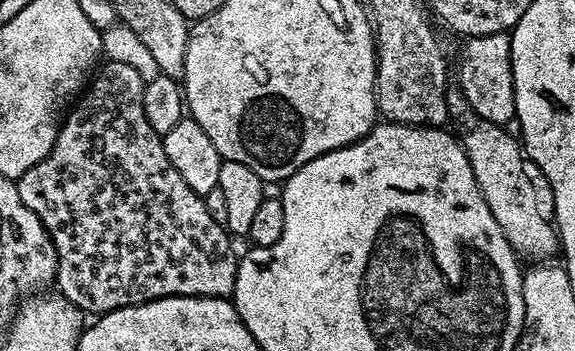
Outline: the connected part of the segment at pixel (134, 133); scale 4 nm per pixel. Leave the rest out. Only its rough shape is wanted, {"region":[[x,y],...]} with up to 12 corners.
{"region":[[105,60],[16,181],[85,315],[231,298],[230,234]]}

